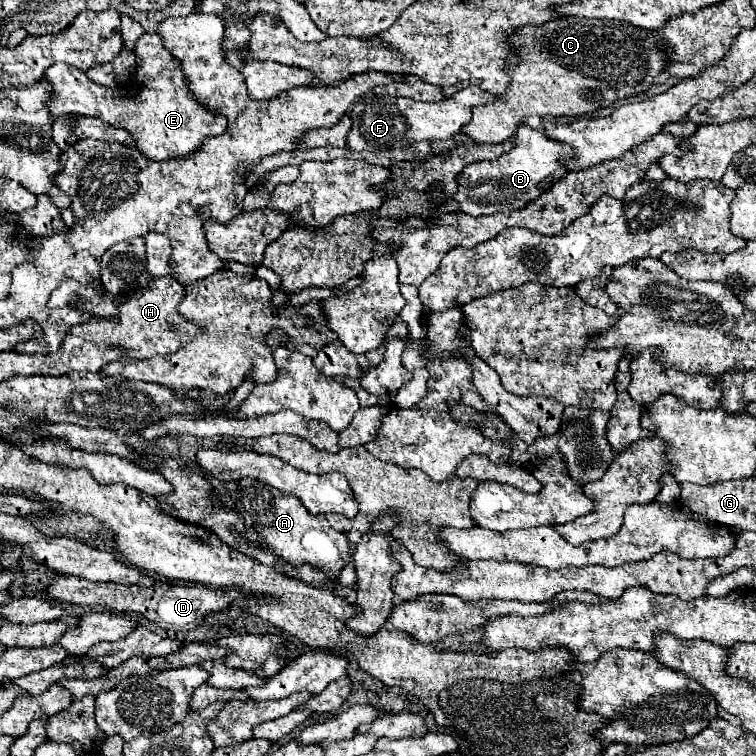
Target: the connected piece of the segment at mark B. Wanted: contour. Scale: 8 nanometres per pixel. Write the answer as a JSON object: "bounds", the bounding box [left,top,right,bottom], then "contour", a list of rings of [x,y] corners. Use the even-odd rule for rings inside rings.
{"bounds":[457,125,575,217],"contour":[[[519,125],[517,135],[515,135],[515,147],[505,153],[503,157],[497,157],[495,161],[481,161],[467,165],[461,171],[459,177],[459,191],[457,191],[457,201],[461,205],[461,211],[473,217],[479,215],[493,215],[499,211],[519,211],[523,209],[529,201],[537,199],[545,189],[541,183],[545,179],[561,179],[567,169],[561,163],[563,159],[575,157],[573,147],[561,141],[553,141],[549,135],[531,129],[529,125]]]}

